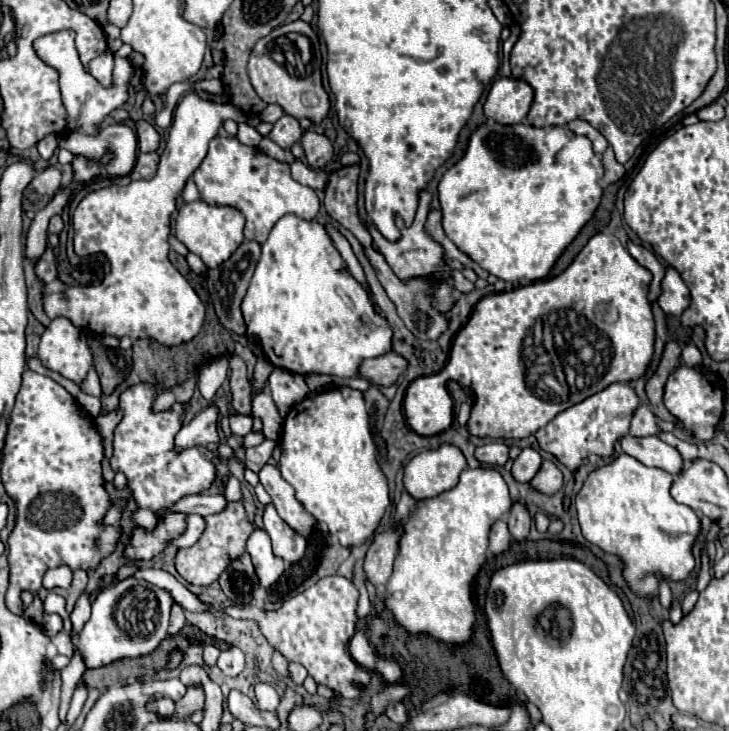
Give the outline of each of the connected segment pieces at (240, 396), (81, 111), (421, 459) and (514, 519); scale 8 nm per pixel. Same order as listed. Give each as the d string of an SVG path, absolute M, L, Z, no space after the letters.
M231 356L229 358L229 366L231 366L229 386L231 386L231 396L233 396L231 404L233 404L233 408L235 408L237 414L251 416L253 390L251 390L251 384L249 384L245 362L239 356Z
M63 30L63 32L53 32L47 36L41 36L39 40L33 42L35 44L35 54L49 64L51 68L55 68L59 72L59 86L61 86L61 96L63 96L63 104L67 110L67 124L71 132L81 132L81 134L97 134L97 124L117 106L121 106L123 102L127 102L129 92L129 78L131 78L131 62L127 58L115 58L115 68L113 68L113 86L111 88L103 88L103 84L99 84L81 64L79 60L79 52L75 48L75 32L73 30Z
M451 444L421 452L405 466L405 490L415 500L439 496L459 482L459 474L465 470L465 466L465 456L457 446Z
M513 504L511 512L505 516L509 532L515 542L523 542L529 536L529 526L531 526L531 516L527 514L527 508L523 504Z

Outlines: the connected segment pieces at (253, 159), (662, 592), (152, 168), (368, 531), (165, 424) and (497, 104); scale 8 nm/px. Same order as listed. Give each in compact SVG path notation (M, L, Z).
M217 136L217 138L211 140L205 160L201 162L201 166L193 174L193 182L197 184L197 188L201 192L201 200L207 202L209 206L231 206L231 208L237 208L247 220L245 222L245 240L255 240L257 244L263 244L267 240L271 228L285 214L295 214L295 216L299 216L303 220L313 220L317 210L319 210L317 194L309 186L303 186L303 184L299 184L297 180L291 178L289 164L283 164L283 162L277 162L277 160L269 158L259 148L245 146L233 136L227 136L227 138L219 138Z
M661 580L661 584L659 585L659 599L661 605L670 611L673 596L670 587L665 580Z
M155 152L139 154L137 164L131 172L131 180L149 180L149 178L153 178L155 172L157 172L157 164L159 164L159 156Z
M331 388L319 394L309 394L287 414L283 422L281 450L281 476L295 488L297 500L305 506L305 510L319 522L327 524L331 536L335 536L343 548L365 544L379 528L379 522L389 506L389 492L387 480L377 464L377 446L373 442L363 392L353 388Z
M143 382L121 394L119 408L125 412L125 416L115 428L111 468L115 472L121 470L127 476L127 486L139 508L167 510L181 496L207 490L215 480L215 466L205 448L189 448L181 454L173 452L173 438L181 428L181 418L187 404L177 402L171 406L171 410L155 414L151 410L155 396L157 388Z
M498 78L490 87L483 112L499 124L519 124L533 102L533 88L515 78Z

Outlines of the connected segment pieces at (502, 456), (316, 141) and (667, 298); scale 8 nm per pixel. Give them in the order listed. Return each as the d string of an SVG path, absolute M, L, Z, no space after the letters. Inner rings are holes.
M489 442L475 448L475 458L487 466L505 466L509 460L509 448L503 442Z
M305 132L301 138L301 146L305 150L305 158L311 168L323 170L325 164L333 158L333 146L331 146L329 138L323 134Z
M675 268L667 270L661 286L663 286L663 294L659 298L661 310L671 316L681 316L687 304L691 304L691 296L689 296L689 288L681 280L681 276L675 272Z

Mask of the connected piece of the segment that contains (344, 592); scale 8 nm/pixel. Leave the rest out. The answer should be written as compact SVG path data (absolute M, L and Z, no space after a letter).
M327 576L305 592L283 602L283 606L277 610L267 612L263 608L255 608L251 618L259 624L261 634L267 638L267 642L275 650L279 650L287 658L287 662L299 662L317 684L329 686L343 698L353 700L361 696L353 682L361 682L367 686L371 678L367 670L355 664L347 650L349 632L355 632L357 624L357 598L359 592L353 580L343 576Z

